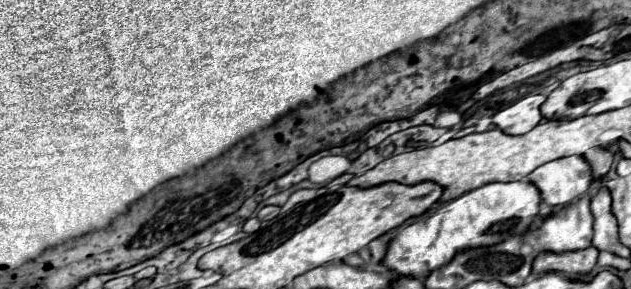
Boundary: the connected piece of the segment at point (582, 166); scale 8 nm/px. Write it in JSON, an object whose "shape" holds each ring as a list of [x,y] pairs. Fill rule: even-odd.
{"shape":[[[577,155],[549,161],[525,179],[539,189],[543,203],[549,207],[567,205],[573,199],[579,199],[593,183],[587,161]]]}

